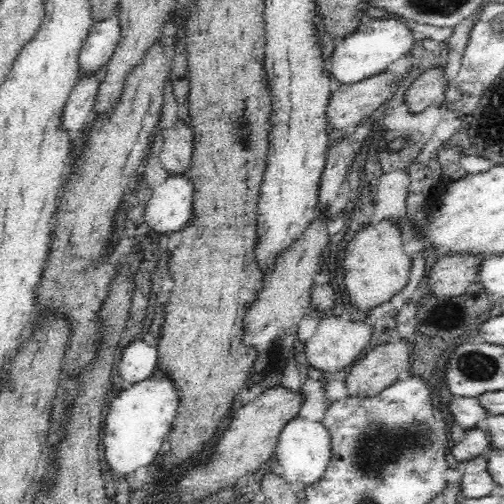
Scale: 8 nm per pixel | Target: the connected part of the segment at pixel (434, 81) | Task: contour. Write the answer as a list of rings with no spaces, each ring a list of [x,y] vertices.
[[[438,64],[424,71],[409,86],[405,94],[405,102],[409,105],[410,112],[424,112],[430,106],[438,107],[445,99],[448,85],[444,65]]]

